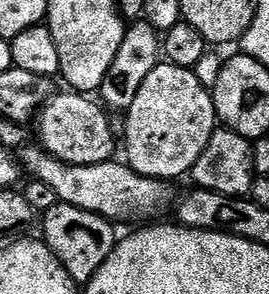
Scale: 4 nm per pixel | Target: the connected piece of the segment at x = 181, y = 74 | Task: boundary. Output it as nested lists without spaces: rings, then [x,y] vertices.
[[[159,62],[152,74],[144,78],[144,86],[140,86],[124,116],[125,163],[141,176],[151,176],[153,180],[163,182],[171,182],[193,169],[196,158],[204,154],[204,146],[208,146],[208,138],[212,138],[219,123],[211,89],[196,78],[194,69],[165,62]]]

